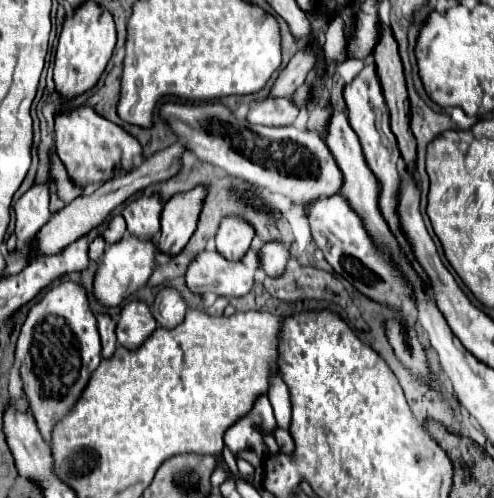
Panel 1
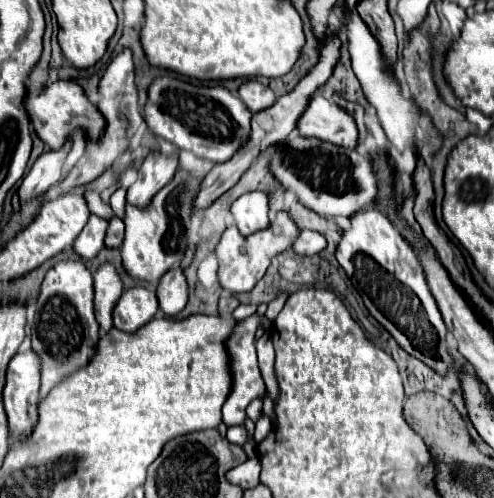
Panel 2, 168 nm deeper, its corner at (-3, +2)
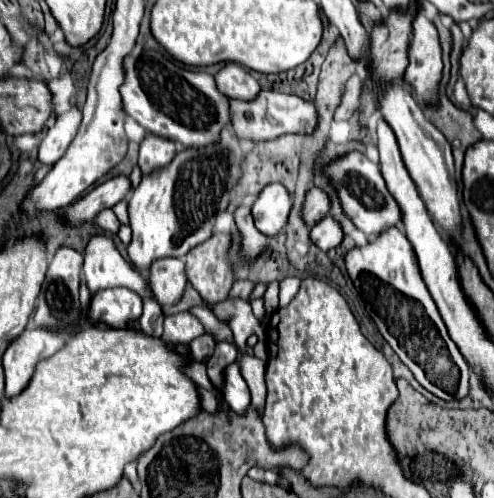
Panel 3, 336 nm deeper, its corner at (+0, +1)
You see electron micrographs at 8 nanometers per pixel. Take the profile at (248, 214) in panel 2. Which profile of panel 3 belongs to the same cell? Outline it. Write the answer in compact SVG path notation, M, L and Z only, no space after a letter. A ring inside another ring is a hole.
M282 183L266 185L266 189L258 195L258 201L252 207L258 231L262 231L268 237L278 235L288 221L290 209L292 197L286 191L286 187L282 187Z

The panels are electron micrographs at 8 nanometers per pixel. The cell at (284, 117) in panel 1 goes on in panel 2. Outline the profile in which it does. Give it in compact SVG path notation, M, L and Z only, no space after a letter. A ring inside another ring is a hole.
M247 80L241 84L239 88L239 98L243 100L243 104L257 114L259 110L265 110L269 106L273 106L273 102L277 100L277 96L273 94L273 90L269 90L267 86L263 86L257 80Z

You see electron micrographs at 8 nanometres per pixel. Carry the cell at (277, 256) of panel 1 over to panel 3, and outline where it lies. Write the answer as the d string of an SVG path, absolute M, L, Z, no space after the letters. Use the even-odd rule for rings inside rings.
M324 217L314 225L310 237L322 251L330 251L342 243L344 231L340 221L336 221L334 217Z

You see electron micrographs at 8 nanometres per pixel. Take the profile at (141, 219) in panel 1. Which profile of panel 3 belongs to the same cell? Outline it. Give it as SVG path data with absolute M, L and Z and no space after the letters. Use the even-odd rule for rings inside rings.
M146 133L140 143L140 157L138 165L142 167L142 173L148 175L158 167L168 165L176 155L176 145L170 139L162 139L158 135Z

